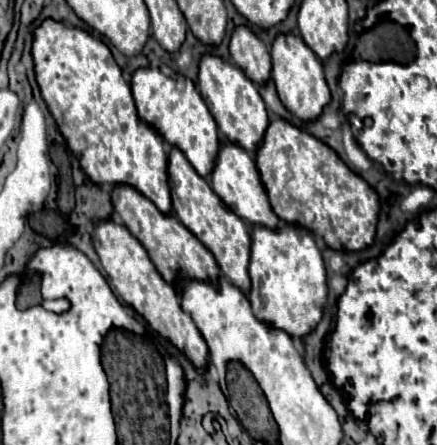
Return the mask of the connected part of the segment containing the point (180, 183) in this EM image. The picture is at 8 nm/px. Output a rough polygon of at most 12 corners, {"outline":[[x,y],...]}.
{"outline":[[181,149],[169,153],[177,219],[245,293],[251,235]]}

